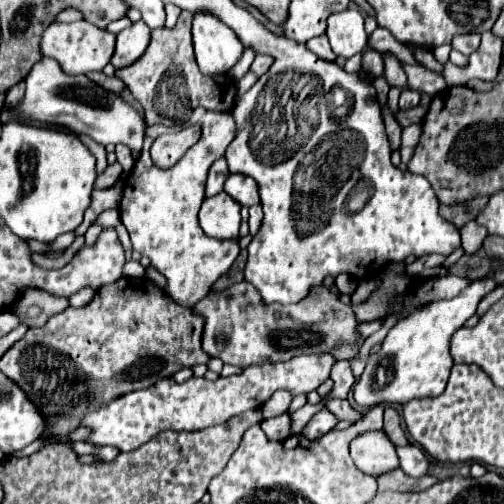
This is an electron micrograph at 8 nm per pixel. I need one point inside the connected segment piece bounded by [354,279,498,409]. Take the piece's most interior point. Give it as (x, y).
(414, 362)

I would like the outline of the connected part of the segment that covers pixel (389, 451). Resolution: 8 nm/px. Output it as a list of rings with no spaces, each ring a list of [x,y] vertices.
[[[370,431],[350,443],[350,455],[356,467],[368,475],[382,475],[398,467],[396,447],[388,441],[384,431]]]

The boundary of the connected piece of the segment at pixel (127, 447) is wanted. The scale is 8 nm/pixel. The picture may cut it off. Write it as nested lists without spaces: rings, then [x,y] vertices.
[[[328,353],[300,355],[286,363],[262,363],[248,367],[242,375],[218,377],[216,381],[192,377],[180,385],[174,379],[160,379],[148,389],[120,395],[118,399],[104,403],[94,411],[86,411],[80,419],[80,427],[90,429],[86,439],[90,445],[112,445],[118,451],[132,451],[162,431],[200,431],[226,423],[230,417],[262,407],[276,389],[288,389],[292,395],[310,393],[330,377],[334,363],[336,359]]]

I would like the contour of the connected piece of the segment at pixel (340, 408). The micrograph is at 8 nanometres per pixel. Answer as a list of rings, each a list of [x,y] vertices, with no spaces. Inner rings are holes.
[[[328,399],[326,409],[332,411],[338,419],[346,419],[346,421],[352,421],[352,423],[360,419],[360,413],[354,411],[346,399]]]

